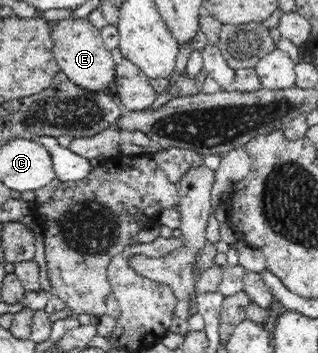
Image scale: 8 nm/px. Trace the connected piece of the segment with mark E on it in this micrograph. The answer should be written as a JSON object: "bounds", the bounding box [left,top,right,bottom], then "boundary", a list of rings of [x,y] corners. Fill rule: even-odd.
{"bounds":[52,18,116,93],"boundary":[[[68,18],[60,20],[60,23],[53,30],[52,40],[54,40],[55,60],[58,62],[60,71],[66,74],[72,83],[86,90],[112,93],[116,79],[116,62],[111,51],[103,43],[101,31],[91,25],[88,19]]]}

